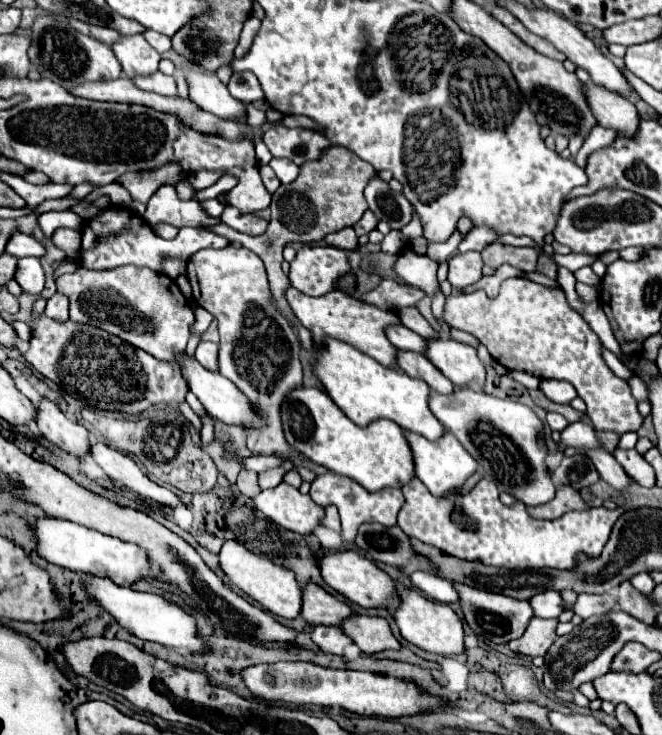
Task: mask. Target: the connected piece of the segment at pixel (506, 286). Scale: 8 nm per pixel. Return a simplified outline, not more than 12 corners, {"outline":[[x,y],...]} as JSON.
{"outline":[[509,278],[443,318],[509,370],[575,386],[601,432],[643,424],[563,288]]}

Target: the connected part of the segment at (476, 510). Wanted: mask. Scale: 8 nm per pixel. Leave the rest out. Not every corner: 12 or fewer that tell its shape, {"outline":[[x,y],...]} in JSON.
{"outline":[[479,480],[401,490],[399,526],[455,558],[521,570],[599,556],[623,510],[535,520]]}

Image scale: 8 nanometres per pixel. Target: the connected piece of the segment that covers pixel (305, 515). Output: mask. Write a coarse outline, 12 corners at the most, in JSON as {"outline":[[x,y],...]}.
{"outline":[[289,484],[253,504],[279,526],[309,536],[325,508]]}

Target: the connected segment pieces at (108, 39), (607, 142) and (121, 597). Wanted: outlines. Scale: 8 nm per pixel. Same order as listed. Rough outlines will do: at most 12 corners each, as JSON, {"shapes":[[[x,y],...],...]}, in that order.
{"shapes":[[[69,20],[75,30],[95,40],[113,46],[123,38],[111,28]],[[595,126],[575,162],[585,168],[593,152],[611,146],[615,130]],[[85,576],[83,590],[141,640],[205,652],[181,606]]]}

